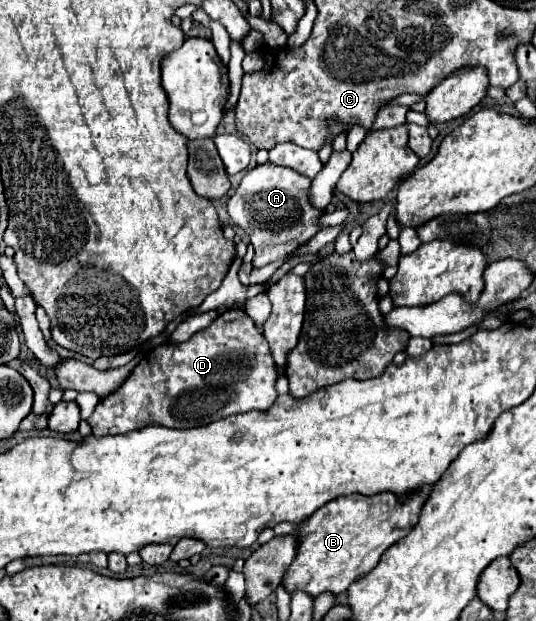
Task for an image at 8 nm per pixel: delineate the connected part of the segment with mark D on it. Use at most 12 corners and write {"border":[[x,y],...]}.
{"border":[[225,310],[149,350],[95,436],[195,428],[279,396],[265,336]]}

